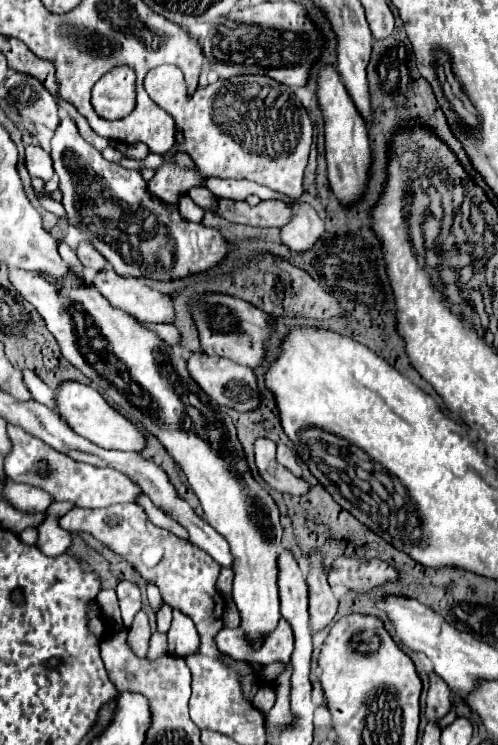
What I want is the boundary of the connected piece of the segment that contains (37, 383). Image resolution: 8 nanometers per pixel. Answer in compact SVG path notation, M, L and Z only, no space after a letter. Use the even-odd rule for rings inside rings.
M24 372L24 382L26 382L28 390L32 392L34 400L38 400L44 406L54 408L54 412L56 412L56 396L54 396L54 390L50 386L46 386L40 378L32 376L32 372Z

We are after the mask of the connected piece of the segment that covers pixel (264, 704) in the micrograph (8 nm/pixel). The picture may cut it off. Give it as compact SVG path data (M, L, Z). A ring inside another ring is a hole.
M266 684L260 686L256 696L254 696L254 706L262 712L268 712L274 706L274 702L276 702L276 690L272 686L266 686Z

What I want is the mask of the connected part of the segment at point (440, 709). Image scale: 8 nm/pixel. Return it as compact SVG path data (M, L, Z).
M430 672L430 690L426 698L426 718L428 720L440 720L450 710L450 688L440 676Z

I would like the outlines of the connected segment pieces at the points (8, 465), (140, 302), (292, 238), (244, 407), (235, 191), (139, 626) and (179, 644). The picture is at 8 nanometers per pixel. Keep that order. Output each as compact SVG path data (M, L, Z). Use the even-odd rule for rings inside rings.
M8 424L8 436L14 444L12 454L4 462L4 470L12 482L32 484L48 490L54 500L70 500L82 508L104 508L118 502L136 502L142 488L124 472L114 468L96 468L86 462L78 462L68 454L62 454L42 442L40 438L28 434L24 428Z
M108 268L96 274L94 286L104 298L112 300L112 306L130 312L140 322L174 322L176 312L172 306L172 298L168 294L148 288L138 278L118 276L112 268Z
M290 204L294 208L292 222L282 228L282 242L294 252L308 252L324 234L324 222L310 204Z
M196 352L188 358L188 372L200 384L200 388L222 408L232 408L236 412L250 412L260 408L260 390L254 376L254 370L240 366L228 358L210 358L202 352Z
M210 178L210 180L206 180L206 186L218 198L230 198L230 200L246 200L250 194L256 194L262 200L280 200L284 204L288 204L288 200L292 200L290 196L282 196L270 188L264 188L264 186L248 182L248 180Z
M140 610L134 617L134 624L132 624L130 632L128 632L128 642L130 642L136 656L144 658L148 654L148 640L150 640L150 637L148 616L144 610Z
M174 610L174 618L172 618L172 626L167 632L168 654L178 656L186 656L197 652L200 639L196 634L194 622L190 620L190 616L182 614L180 610ZM172 632L172 634L170 634Z

